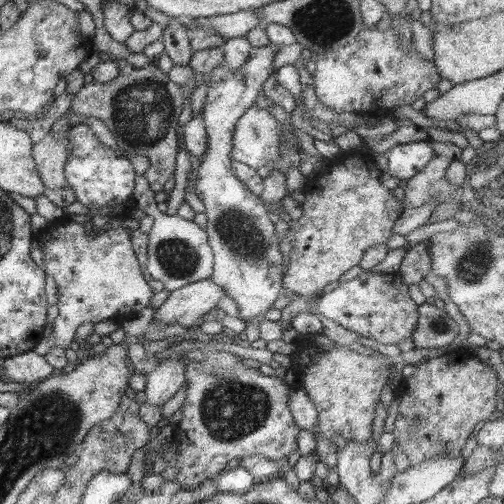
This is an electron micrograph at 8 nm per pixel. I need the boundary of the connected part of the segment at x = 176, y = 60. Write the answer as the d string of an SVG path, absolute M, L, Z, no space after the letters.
M172 17L168 27L163 29L160 40L165 46L164 54L168 54L173 64L186 66L189 64L193 50L189 41L188 28L181 24L180 18Z

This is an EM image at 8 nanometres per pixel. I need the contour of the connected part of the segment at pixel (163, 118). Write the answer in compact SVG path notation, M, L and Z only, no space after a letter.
M153 60L145 67L136 67L128 76L118 76L106 83L93 82L86 84L79 92L73 94L69 106L69 112L76 112L82 116L98 118L113 132L116 142L120 148L124 148L126 155L143 155L149 158L151 168L146 169L144 176L147 178L151 191L163 190L164 184L172 180L175 170L175 158L178 152L177 124L178 117L182 110L183 95L181 86L170 80L166 72L162 72L156 60Z

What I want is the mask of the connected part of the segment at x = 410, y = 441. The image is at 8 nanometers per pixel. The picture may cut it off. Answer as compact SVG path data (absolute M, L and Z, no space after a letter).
M454 354L427 359L422 364L412 366L411 376L406 377L406 386L402 396L398 396L398 417L392 435L396 444L406 454L410 465L447 456L458 456L465 447L466 440L474 435L485 422L496 417L496 394L498 394L497 369L488 366L477 358L460 358L454 362Z

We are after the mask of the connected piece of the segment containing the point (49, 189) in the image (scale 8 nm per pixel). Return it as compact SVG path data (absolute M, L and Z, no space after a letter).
M69 129L61 134L50 131L42 140L33 143L34 162L43 185L46 186L43 195L60 207L67 207L76 201L74 191L66 182L64 174L70 143Z

